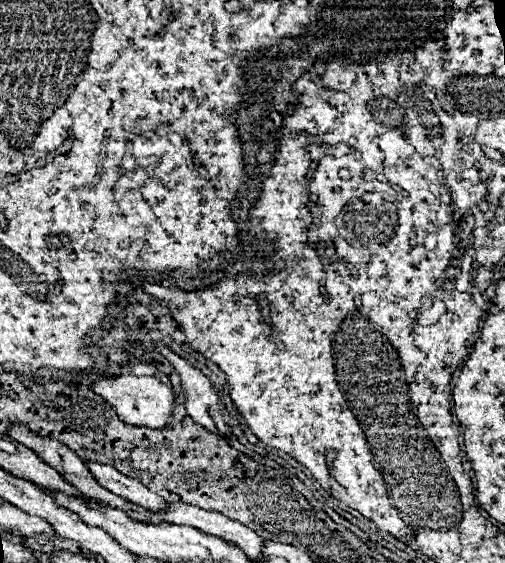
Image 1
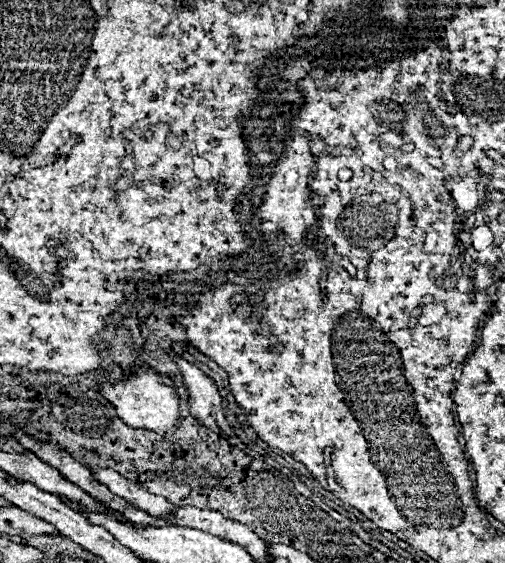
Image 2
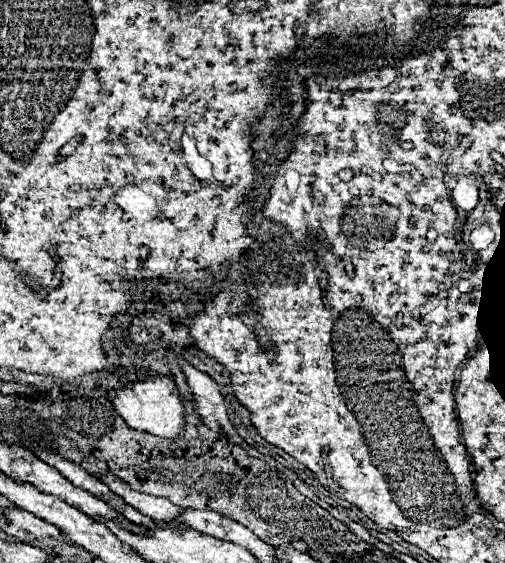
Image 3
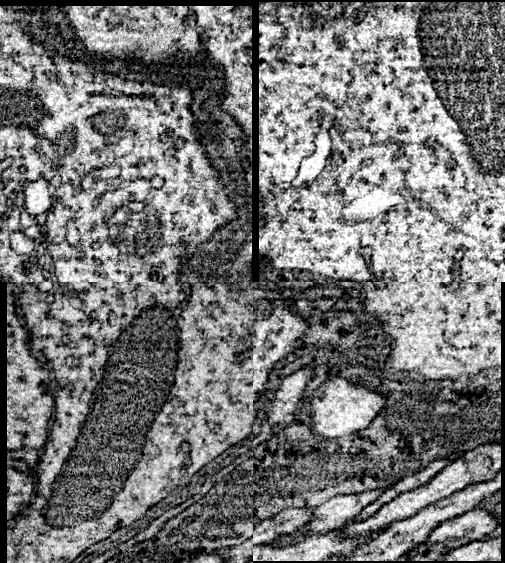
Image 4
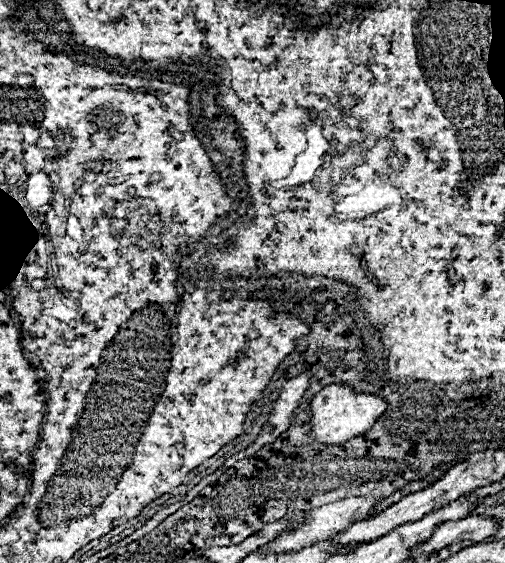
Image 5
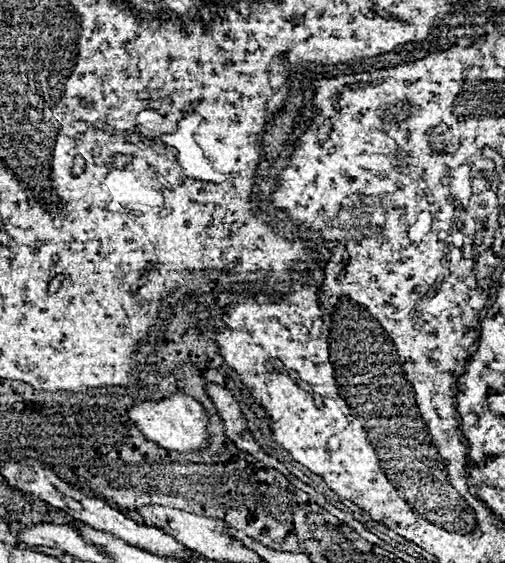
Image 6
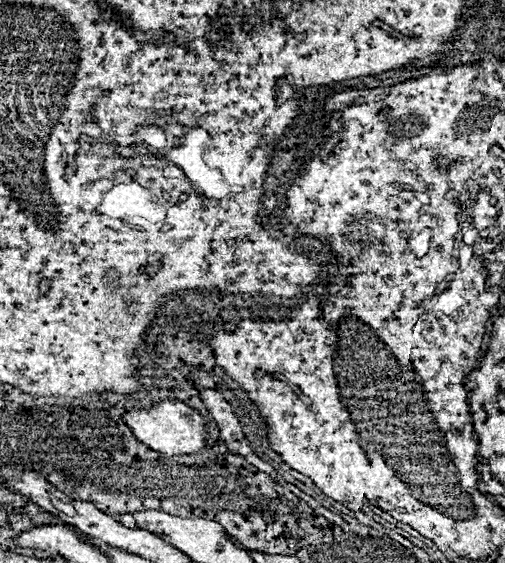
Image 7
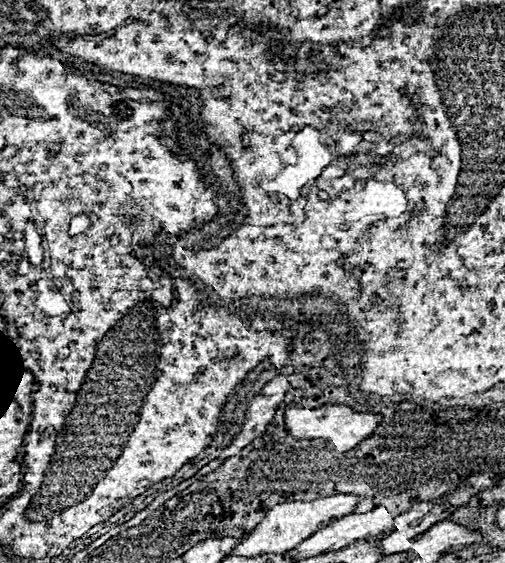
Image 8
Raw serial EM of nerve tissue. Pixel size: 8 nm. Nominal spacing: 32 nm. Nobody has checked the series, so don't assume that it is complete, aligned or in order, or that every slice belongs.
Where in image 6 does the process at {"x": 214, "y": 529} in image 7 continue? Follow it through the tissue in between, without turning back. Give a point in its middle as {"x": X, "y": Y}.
{"x": 208, "y": 536}

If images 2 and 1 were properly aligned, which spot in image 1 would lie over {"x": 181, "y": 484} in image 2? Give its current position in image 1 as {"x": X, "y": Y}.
{"x": 181, "y": 484}

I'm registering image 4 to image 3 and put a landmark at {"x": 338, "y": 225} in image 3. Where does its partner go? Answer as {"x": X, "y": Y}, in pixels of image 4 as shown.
{"x": 165, "y": 231}

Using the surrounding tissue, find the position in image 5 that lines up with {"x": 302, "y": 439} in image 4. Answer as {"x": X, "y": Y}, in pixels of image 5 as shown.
{"x": 306, "y": 441}

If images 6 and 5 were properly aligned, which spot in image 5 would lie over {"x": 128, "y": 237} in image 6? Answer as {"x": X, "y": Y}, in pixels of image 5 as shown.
{"x": 382, "y": 231}

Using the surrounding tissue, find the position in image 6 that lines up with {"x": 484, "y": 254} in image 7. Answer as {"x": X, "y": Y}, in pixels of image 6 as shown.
{"x": 475, "y": 257}

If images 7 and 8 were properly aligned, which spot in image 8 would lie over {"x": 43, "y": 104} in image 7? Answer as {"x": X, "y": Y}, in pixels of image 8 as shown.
{"x": 463, "y": 103}

